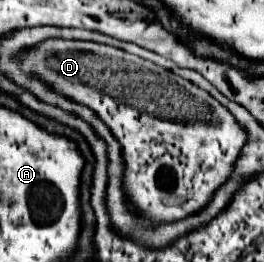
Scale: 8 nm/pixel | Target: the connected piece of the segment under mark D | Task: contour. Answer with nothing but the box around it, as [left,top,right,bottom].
[18,38,248,224]

